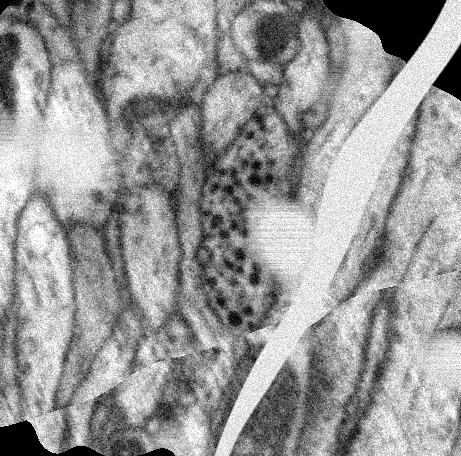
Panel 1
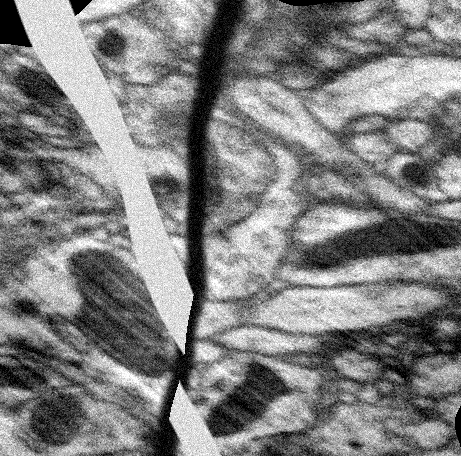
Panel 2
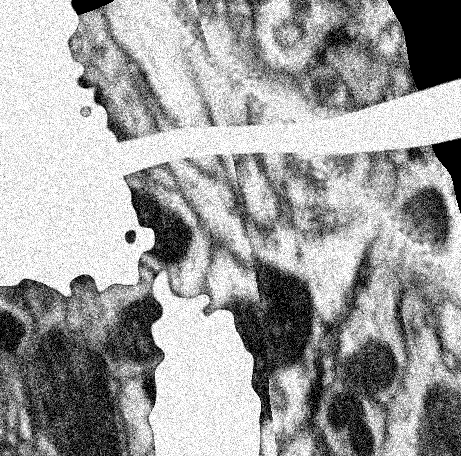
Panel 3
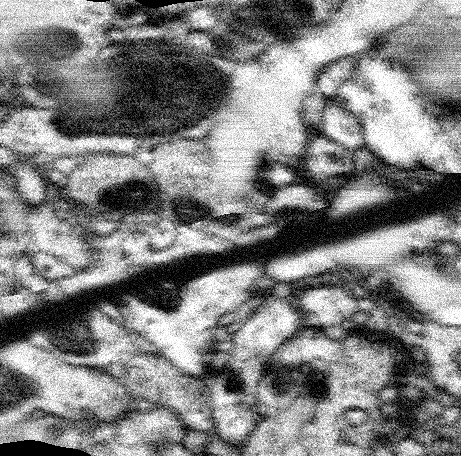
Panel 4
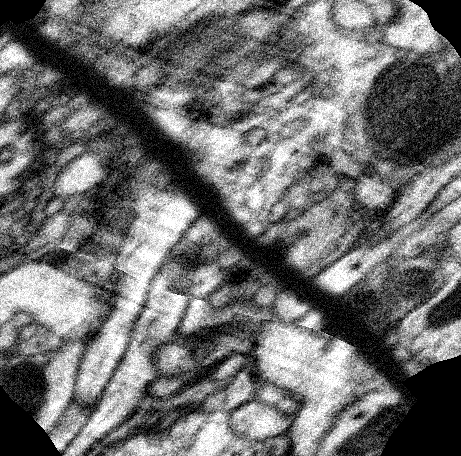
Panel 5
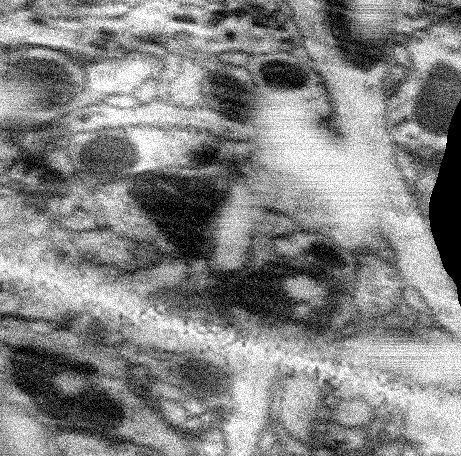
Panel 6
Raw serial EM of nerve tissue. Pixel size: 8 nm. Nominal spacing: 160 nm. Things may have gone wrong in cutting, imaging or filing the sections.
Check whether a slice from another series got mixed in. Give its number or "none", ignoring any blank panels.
1

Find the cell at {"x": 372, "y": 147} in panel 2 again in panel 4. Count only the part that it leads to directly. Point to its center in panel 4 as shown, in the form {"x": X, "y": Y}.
{"x": 339, "y": 124}

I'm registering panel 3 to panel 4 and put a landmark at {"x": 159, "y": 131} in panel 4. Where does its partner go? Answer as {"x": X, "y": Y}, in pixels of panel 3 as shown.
{"x": 100, "y": 380}

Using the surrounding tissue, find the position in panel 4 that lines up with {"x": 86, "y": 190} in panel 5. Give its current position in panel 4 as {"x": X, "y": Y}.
{"x": 316, "y": 296}

